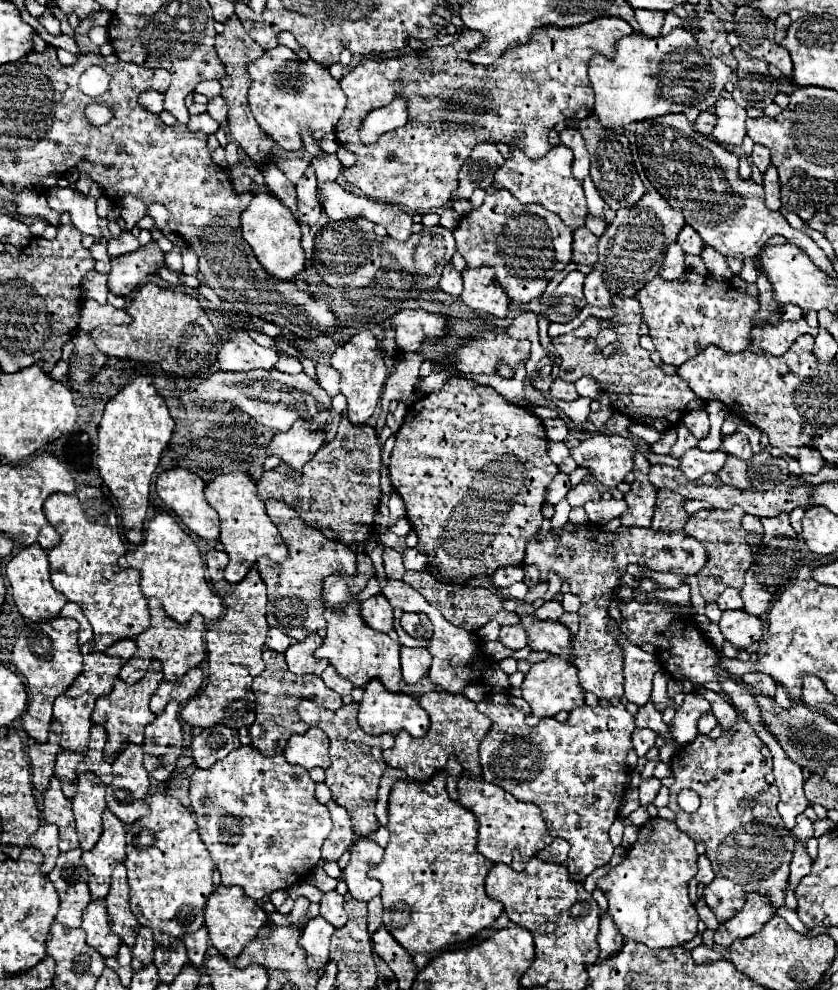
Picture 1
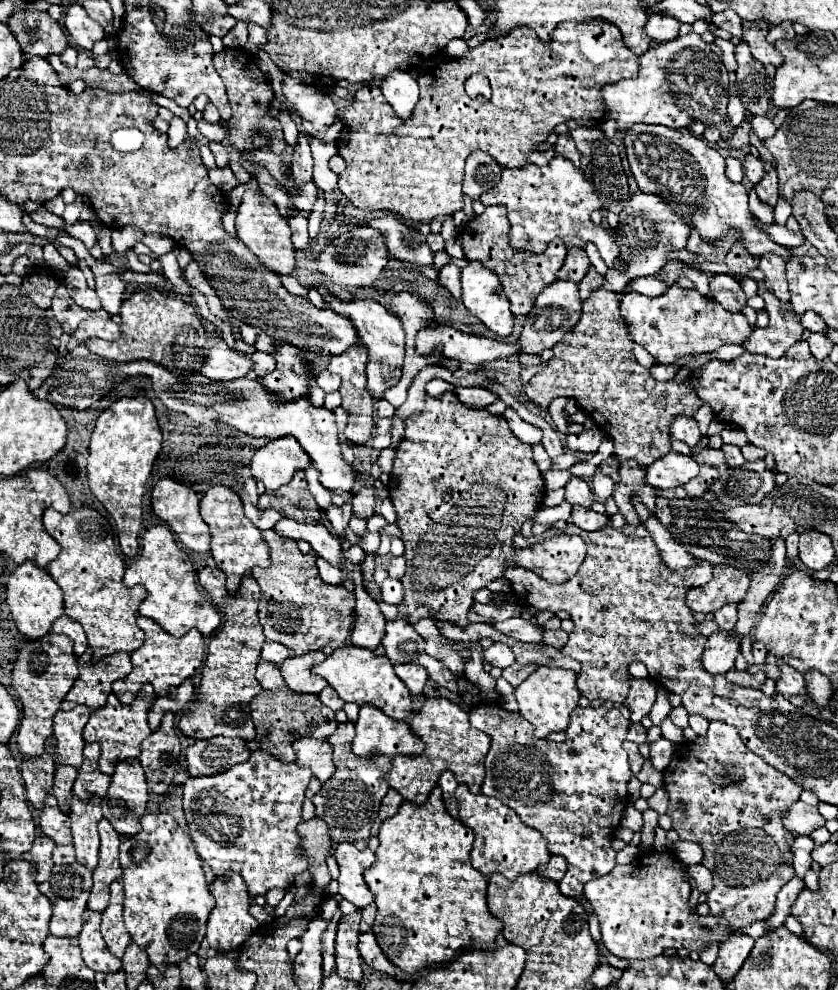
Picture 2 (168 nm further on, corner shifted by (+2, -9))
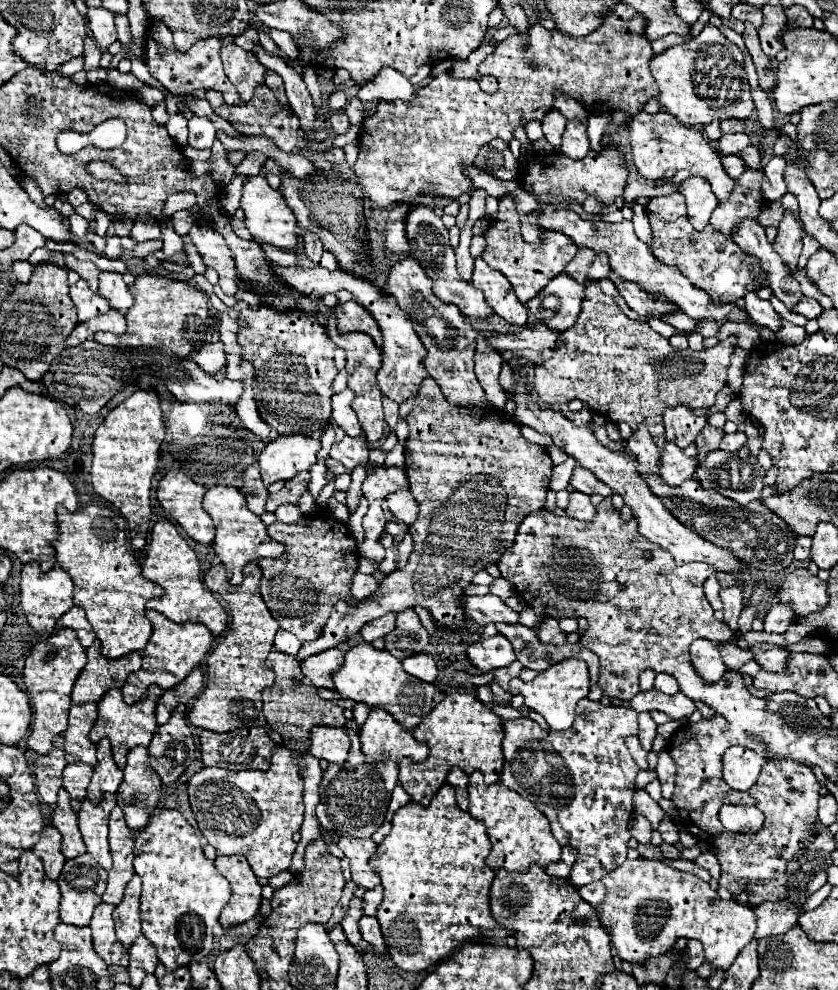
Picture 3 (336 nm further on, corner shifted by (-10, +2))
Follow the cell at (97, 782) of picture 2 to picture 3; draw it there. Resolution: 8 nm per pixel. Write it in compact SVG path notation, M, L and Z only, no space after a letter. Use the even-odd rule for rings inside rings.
M100 739L96 749L98 749L98 763L94 765L94 775L88 785L88 799L92 803L98 803L104 793L116 793L122 781L122 771L116 767L112 759L110 741Z

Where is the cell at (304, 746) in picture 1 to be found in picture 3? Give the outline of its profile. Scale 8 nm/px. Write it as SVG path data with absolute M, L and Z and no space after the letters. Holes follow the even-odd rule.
M312 727L310 731L310 753L316 759L326 759L328 763L344 765L348 751L350 751L350 739L344 731L344 727Z

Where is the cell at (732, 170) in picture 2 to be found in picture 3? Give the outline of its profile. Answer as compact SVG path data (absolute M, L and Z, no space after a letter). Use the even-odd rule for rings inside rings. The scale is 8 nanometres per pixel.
M724 155L724 157L722 157L722 165L724 165L726 173L728 173L732 179L738 179L738 177L746 171L746 165L744 165L744 161L742 161L738 155Z

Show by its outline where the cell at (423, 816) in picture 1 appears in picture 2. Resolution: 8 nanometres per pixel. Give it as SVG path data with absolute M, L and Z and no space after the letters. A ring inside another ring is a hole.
M438 786L430 792L424 806L402 802L396 816L382 822L380 846L376 850L376 862L364 870L364 882L374 894L378 908L372 932L384 956L406 974L414 974L432 964L450 962L456 952L476 944L494 944L494 938L502 932L502 922L494 918L486 906L488 880L472 868L470 850L474 842L474 830L466 828L460 820L446 812L442 790Z

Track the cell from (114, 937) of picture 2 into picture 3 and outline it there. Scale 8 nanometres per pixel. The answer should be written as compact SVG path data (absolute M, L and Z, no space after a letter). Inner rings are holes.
M134 875L126 885L124 899L114 909L114 923L116 923L116 937L128 949L134 939L142 933L140 931L140 877Z

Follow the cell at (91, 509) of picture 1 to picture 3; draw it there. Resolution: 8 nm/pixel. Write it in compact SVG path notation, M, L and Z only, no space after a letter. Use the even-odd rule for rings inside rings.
M88 505L80 511L66 511L64 507L58 507L58 527L60 527L60 539L54 543L56 549L56 563L72 577L74 581L74 605L82 607L86 611L86 617L90 625L96 631L96 637L102 643L102 653L106 657L122 657L132 651L140 651L146 647L152 625L146 619L146 601L162 595L162 587L158 583L152 583L142 577L140 565L136 557L132 555L132 549L126 539L126 519L116 513L110 507L102 505Z

